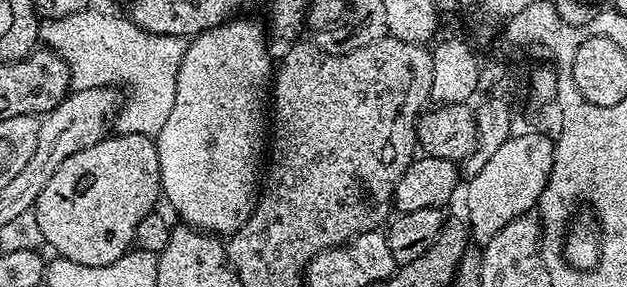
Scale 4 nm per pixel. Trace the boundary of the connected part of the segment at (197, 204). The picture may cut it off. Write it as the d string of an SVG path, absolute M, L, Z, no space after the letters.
M230 18L225 23L214 28L208 28L206 32L201 32L198 36L194 36L189 40L189 48L183 54L183 62L179 66L177 81L175 82L175 104L171 106L171 114L168 116L163 130L155 137L157 153L159 154L161 195L164 203L169 203L182 216L180 219L186 225L189 225L190 228L198 229L205 233L216 234L221 238L238 232L247 222L247 218L251 218L253 208L257 205L259 177L263 172L263 153L267 148L267 101L271 96L271 77L275 72L275 60L269 57L269 48L265 45L265 36L267 37L266 29L262 25L261 29L253 20L237 19Z

